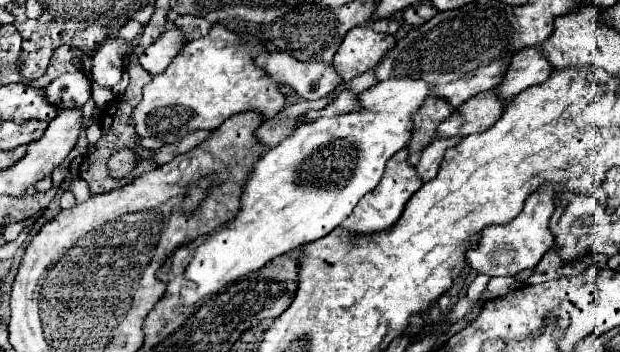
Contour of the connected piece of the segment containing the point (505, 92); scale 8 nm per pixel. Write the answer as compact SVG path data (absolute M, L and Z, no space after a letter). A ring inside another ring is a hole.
M538 47L520 49L520 53L512 57L512 63L504 75L504 81L500 83L498 93L504 99L516 97L524 89L536 83L544 83L550 77L550 73L552 73L552 65L548 63L542 49Z

